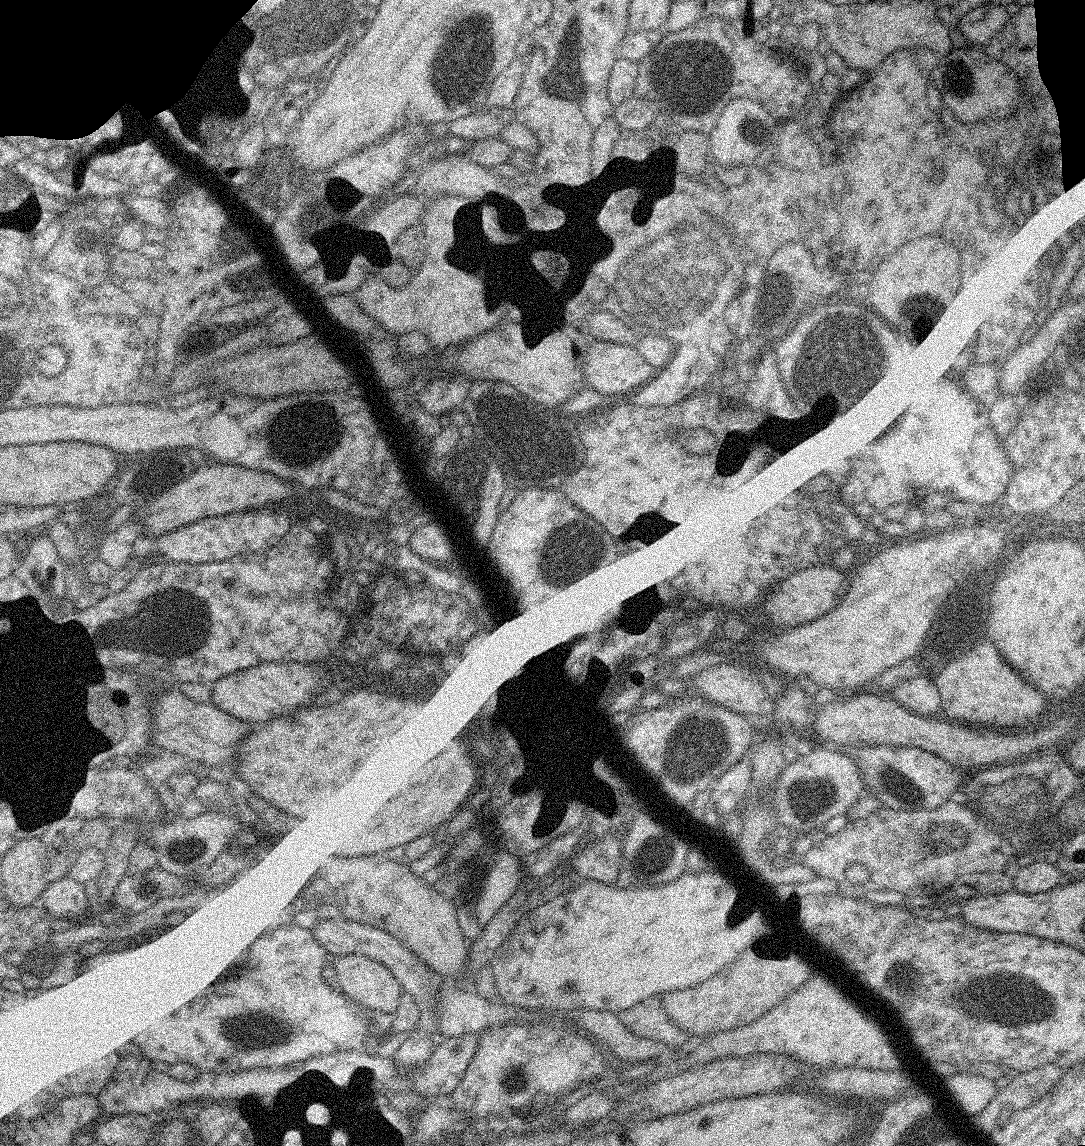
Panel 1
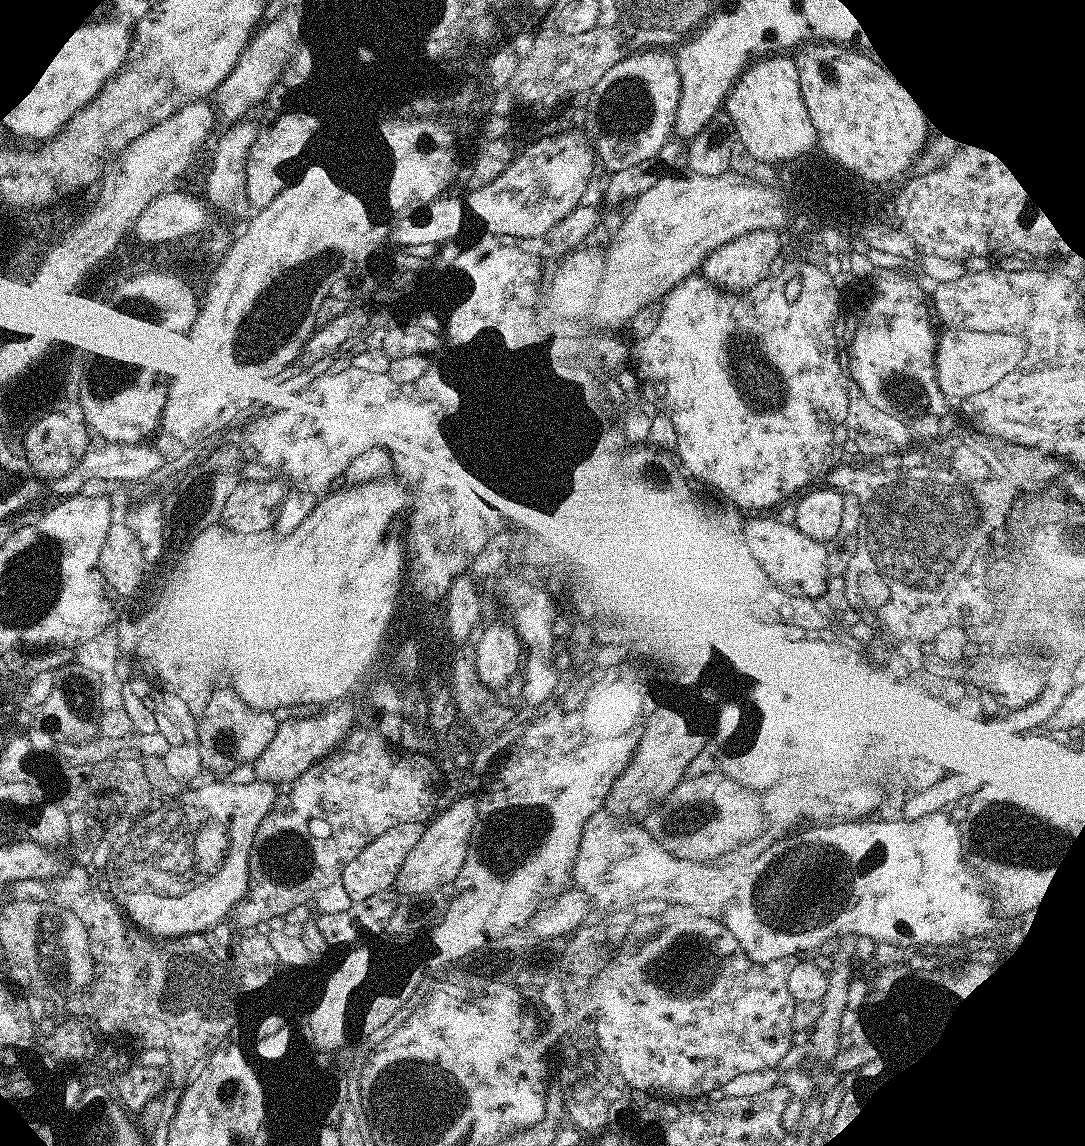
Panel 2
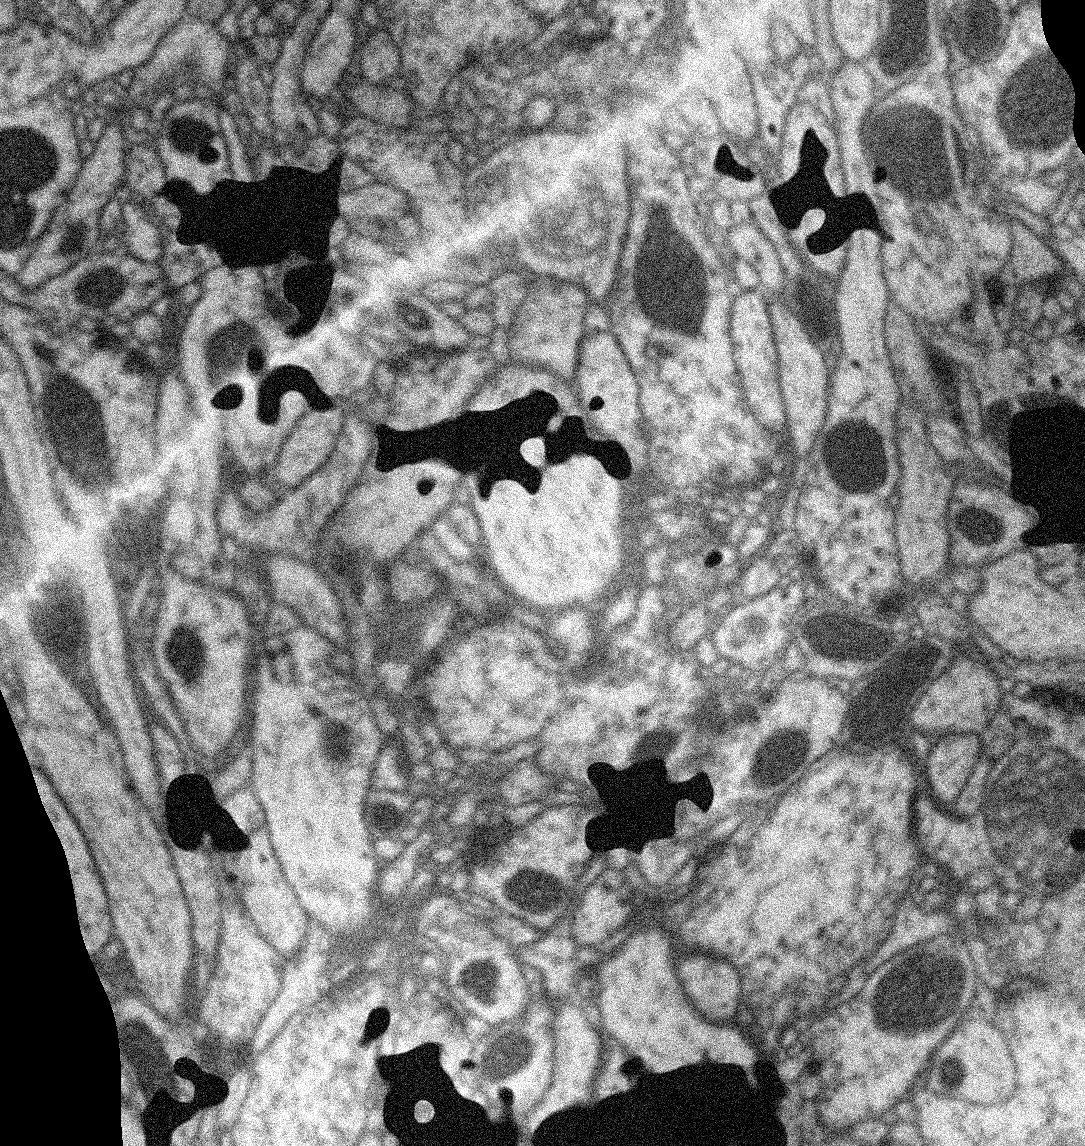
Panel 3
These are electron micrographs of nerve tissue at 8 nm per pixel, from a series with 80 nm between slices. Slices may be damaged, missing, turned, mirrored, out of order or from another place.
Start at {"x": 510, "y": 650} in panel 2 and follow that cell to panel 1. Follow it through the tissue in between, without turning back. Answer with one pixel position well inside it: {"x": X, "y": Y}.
{"x": 434, "y": 541}

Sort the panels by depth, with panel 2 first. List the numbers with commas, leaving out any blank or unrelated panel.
2, 3, 1

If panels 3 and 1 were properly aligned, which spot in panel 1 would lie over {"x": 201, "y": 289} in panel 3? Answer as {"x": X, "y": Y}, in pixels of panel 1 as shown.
{"x": 176, "y": 1065}

